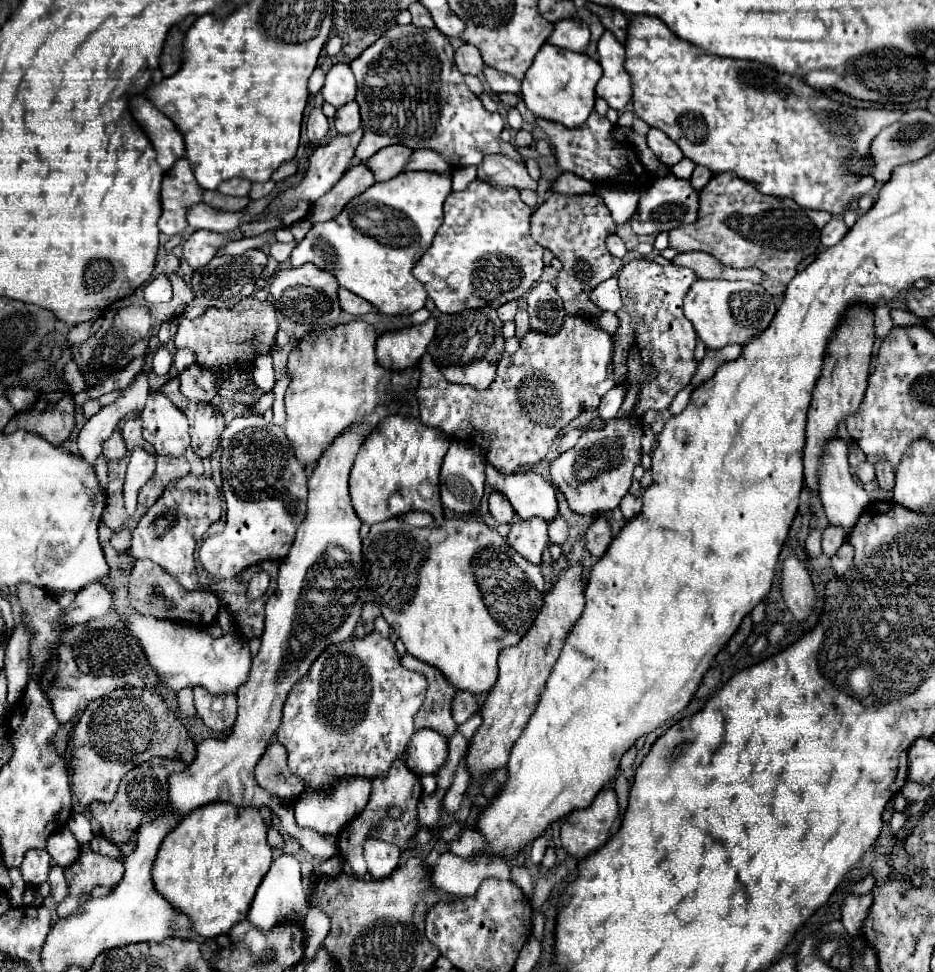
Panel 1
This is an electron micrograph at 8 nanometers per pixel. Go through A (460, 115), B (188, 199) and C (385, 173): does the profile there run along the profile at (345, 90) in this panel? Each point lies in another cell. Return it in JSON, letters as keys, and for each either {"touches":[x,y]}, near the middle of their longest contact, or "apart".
{"A":{"touches":[355,80]},"B":"apart","C":"apart"}

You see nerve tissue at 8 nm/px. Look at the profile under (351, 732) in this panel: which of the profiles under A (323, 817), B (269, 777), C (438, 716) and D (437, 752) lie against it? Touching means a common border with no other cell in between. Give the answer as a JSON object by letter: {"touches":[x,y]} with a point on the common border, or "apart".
{"A":{"touches":[337,783]},"B":{"touches":[287,764]},"C":{"touches":[424,693]},"D":{"touches":[408,741]}}

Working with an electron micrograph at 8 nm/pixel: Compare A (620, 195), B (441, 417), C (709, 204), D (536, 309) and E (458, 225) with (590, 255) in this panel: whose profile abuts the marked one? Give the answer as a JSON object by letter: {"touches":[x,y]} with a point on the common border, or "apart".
{"A":{"touches":[607,209]},"B":{"touches":[580,319]},"C":"apart","D":{"touches":[561,299]},"E":{"touches":[531,234]}}

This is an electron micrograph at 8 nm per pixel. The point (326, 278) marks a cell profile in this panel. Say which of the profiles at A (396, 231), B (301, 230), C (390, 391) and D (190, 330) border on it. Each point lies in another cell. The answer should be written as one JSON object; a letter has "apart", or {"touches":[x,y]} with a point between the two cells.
{"A":{"touches":[320,268]},"B":"apart","C":{"touches":[317,330]},"D":{"touches":[275,311]}}

